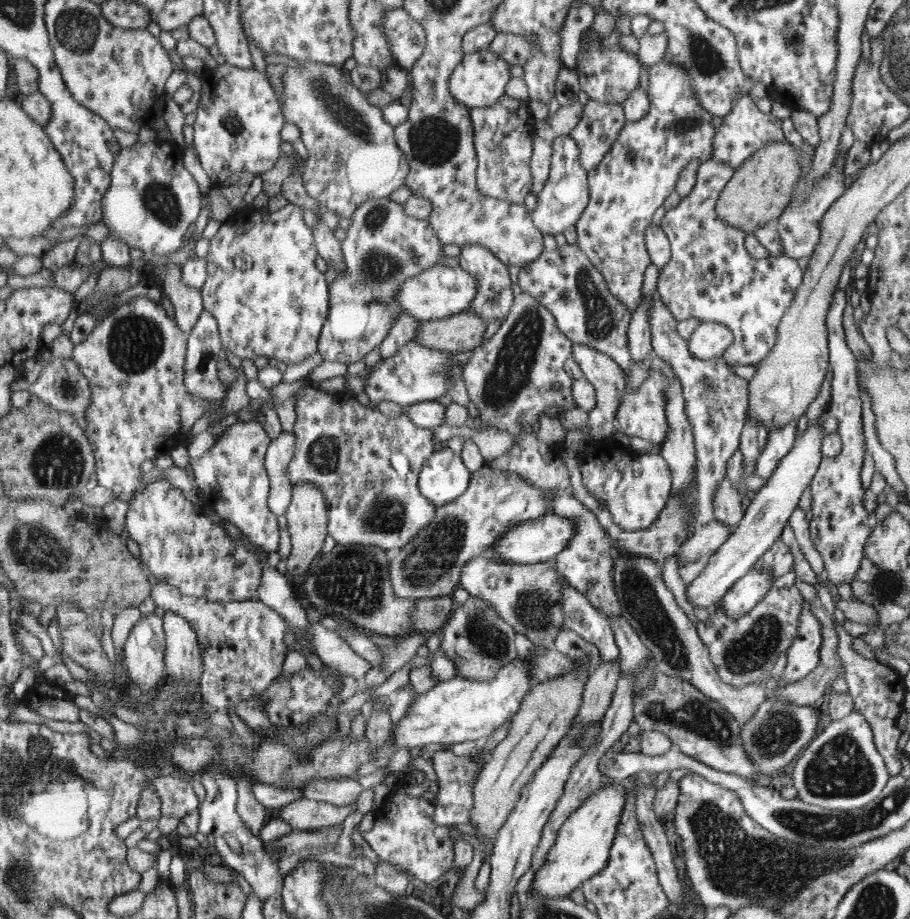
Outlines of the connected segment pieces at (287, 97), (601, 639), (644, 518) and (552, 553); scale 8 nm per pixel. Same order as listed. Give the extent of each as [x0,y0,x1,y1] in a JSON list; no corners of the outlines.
[[281,61,411,219],[562,581,620,662],[576,438,673,531],[492,512,574,565]]

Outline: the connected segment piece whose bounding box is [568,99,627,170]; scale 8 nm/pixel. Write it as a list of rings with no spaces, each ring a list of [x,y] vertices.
[[[588,99],[578,124],[568,134],[580,149],[579,161],[582,168],[592,170],[600,164],[618,138],[626,120],[622,103]]]

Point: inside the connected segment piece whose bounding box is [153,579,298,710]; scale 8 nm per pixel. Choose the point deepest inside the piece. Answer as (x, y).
(242, 643)

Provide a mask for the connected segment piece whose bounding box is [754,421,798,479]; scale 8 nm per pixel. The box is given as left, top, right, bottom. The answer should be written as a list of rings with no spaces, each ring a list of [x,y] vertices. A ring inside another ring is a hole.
[[[798,421],[790,422],[782,429],[772,430],[768,434],[766,447],[756,462],[756,473],[754,474],[767,479],[772,476],[781,459],[793,450],[797,424]]]

